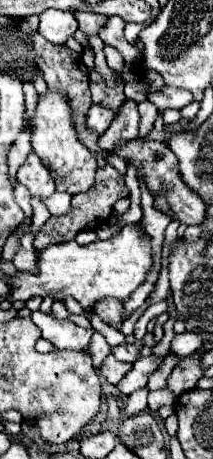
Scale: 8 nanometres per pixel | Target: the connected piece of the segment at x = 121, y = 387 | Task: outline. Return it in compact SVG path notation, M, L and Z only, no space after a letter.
M152 355L138 359L136 363L132 363L132 369L128 371L128 375L122 377L122 381L116 385L116 389L118 389L122 395L130 395L132 391L146 387L148 375L150 375L162 361L164 361L164 359L156 359L156 357L152 357Z

